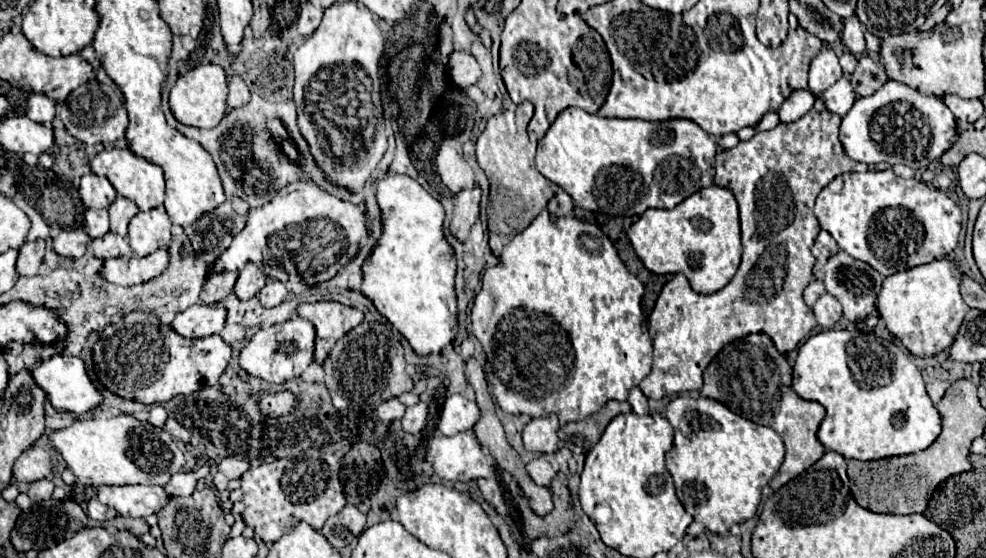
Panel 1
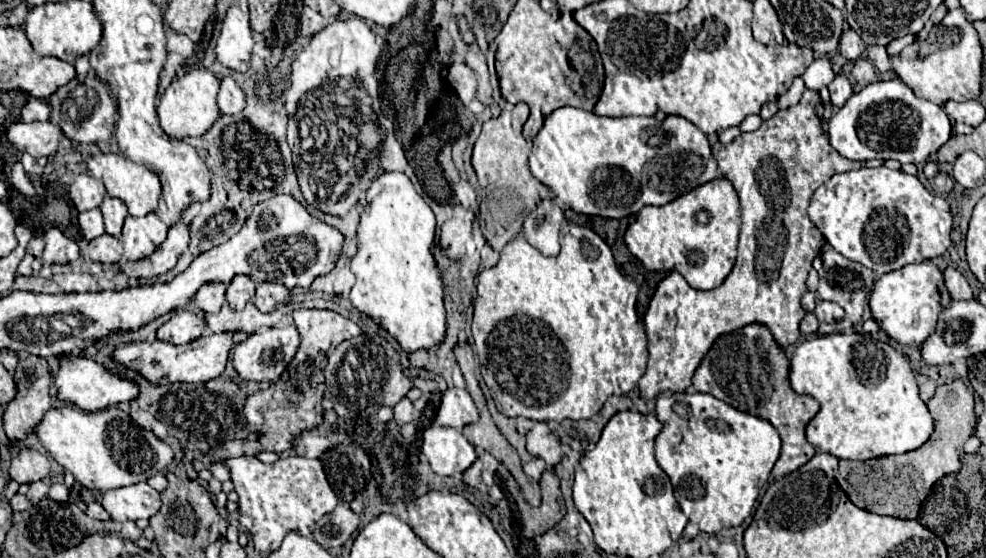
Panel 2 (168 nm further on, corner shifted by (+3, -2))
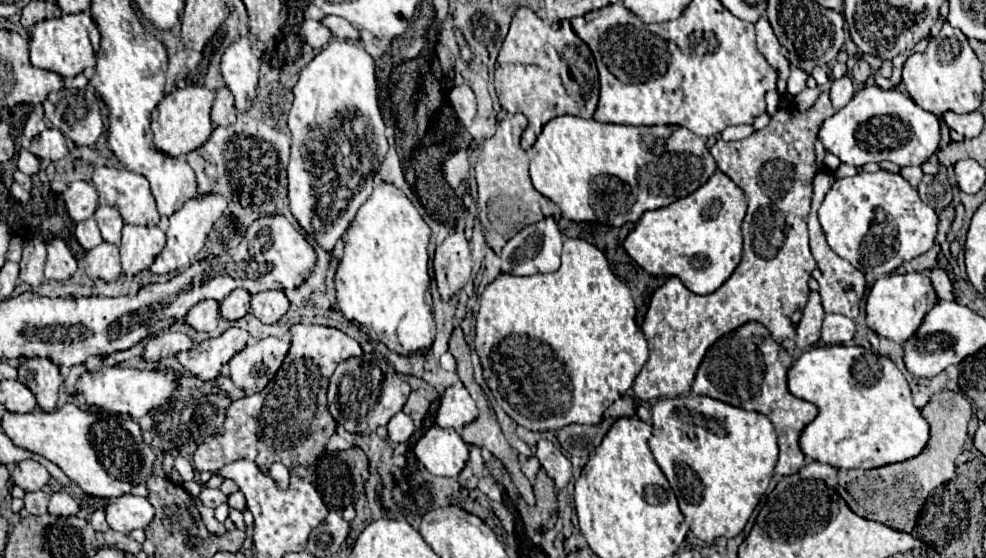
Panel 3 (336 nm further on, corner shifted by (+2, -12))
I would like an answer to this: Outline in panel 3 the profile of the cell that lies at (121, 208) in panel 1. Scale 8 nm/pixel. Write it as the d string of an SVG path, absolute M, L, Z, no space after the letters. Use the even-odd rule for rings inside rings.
M98 205L96 213L94 213L94 219L100 227L100 233L102 233L102 239L108 241L108 243L118 243L120 241L120 235L122 235L122 217L120 213L114 209L114 207L108 207L108 205Z

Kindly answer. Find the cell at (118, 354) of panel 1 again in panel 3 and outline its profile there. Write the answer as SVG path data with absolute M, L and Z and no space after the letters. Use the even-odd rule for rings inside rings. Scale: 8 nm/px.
M230 327L220 337L206 339L206 341L194 345L190 351L178 353L178 361L194 377L198 377L202 381L210 381L210 379L218 377L220 367L224 363L228 363L238 351L242 351L246 347L248 337L250 335L246 329Z

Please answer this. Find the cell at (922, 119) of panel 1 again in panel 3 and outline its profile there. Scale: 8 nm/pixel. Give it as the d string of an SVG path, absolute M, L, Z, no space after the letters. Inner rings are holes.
M866 85L846 107L838 109L820 125L818 139L828 153L852 167L862 167L870 161L892 161L900 167L922 165L938 149L940 121L936 115L920 109L910 95L900 89L884 91L878 85Z

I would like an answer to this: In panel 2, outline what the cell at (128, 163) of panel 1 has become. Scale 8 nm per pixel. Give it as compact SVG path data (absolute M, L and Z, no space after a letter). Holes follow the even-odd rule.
M101 153L101 155L91 157L87 161L87 167L93 173L93 177L103 181L103 185L111 197L117 197L127 205L129 215L143 217L151 211L157 211L157 203L159 203L159 195L161 195L161 181L145 165L133 163L131 159L127 159L119 153Z

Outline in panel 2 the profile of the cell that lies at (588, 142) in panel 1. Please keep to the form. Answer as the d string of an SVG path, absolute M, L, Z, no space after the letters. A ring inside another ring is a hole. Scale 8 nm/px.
M561 107L557 111L553 111L553 115L549 115L541 127L541 131L537 133L537 137L533 139L533 151L529 155L529 167L531 173L547 187L553 189L553 193L573 211L577 213L585 213L585 215L599 215L599 217L609 217L609 219L623 219L629 215L637 215L643 207L647 205L667 205L673 199L693 191L695 187L711 181L717 177L717 161L711 155L711 147L707 141L707 135L703 131L699 131L691 121L677 117L677 115L669 115L663 121L657 121L655 117L599 117L595 113L587 113L583 109L575 109L575 107Z

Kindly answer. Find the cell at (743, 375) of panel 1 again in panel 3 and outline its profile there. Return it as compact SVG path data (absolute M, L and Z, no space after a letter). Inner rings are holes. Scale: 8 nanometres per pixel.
M750 321L734 329L732 333L722 335L706 351L698 367L696 379L692 383L692 391L698 395L708 395L724 403L742 407L746 411L760 411L772 421L778 433L778 449L780 449L776 463L778 475L798 473L804 467L804 453L800 451L798 437L802 429L818 415L816 405L798 399L788 391L786 385L788 359L784 359L784 353L786 351L772 339L770 331L762 323Z

